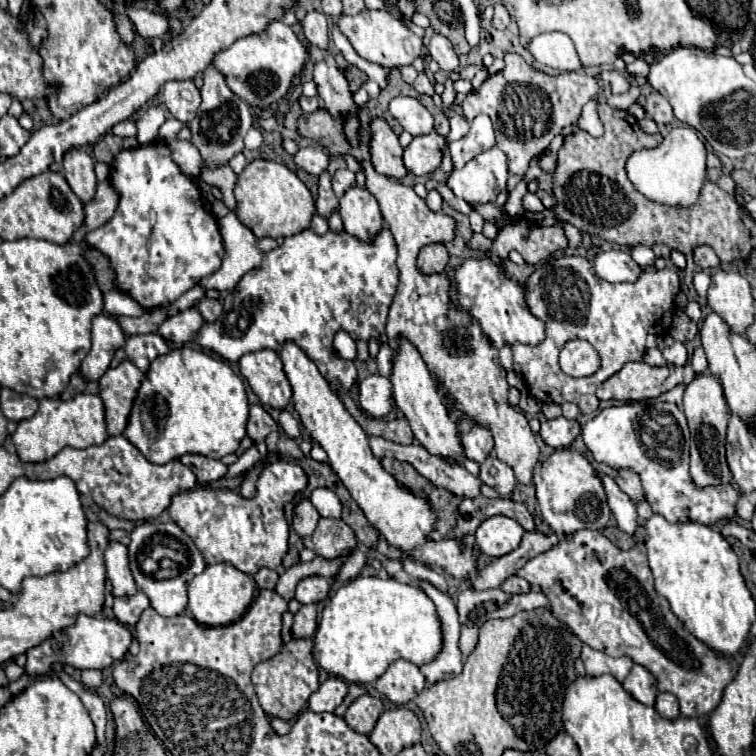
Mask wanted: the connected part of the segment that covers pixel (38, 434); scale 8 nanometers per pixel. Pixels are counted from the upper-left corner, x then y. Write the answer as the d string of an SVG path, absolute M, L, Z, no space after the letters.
M78 394L72 400L42 398L38 412L28 420L20 420L16 432L12 434L12 442L22 462L44 462L66 446L88 448L102 444L106 438L108 432L104 424L104 404L100 396L94 394Z

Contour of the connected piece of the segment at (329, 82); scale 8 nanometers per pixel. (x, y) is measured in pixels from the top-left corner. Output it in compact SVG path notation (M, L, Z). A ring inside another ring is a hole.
M318 62L314 66L314 82L318 86L318 96L322 100L322 106L332 114L342 114L346 118L344 130L350 144L356 144L358 134L358 106L352 100L352 92L348 90L348 82L344 74L338 68L330 68L326 62Z

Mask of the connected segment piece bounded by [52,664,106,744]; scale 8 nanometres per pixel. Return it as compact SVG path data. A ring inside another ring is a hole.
M54 664L52 668L60 672L60 680L62 680L72 692L76 692L76 694L80 696L80 700L84 702L84 706L86 706L86 710L88 710L88 714L90 714L94 726L96 726L96 740L98 740L98 744L102 744L102 742L104 742L104 728L106 728L106 708L104 708L102 700L100 700L92 690L84 688L80 682L74 682L68 674L64 674L64 672L62 672L62 664Z

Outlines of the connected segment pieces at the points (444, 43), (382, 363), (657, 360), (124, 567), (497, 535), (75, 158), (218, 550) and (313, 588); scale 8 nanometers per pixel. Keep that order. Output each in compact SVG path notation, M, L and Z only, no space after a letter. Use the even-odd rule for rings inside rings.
M434 34L430 40L430 48L428 48L430 56L438 62L438 66L446 72L452 72L458 68L458 56L450 44L450 40L442 34Z
M378 342L378 346L380 346L380 352L378 352L378 372L382 374L382 376L390 376L390 372L392 372L392 350L390 350L390 346L388 344L382 344L382 342Z
M652 348L644 354L644 362L650 364L650 366L666 366L666 360L662 356L662 352L658 348Z
M110 542L104 558L108 580L114 586L114 596L132 596L136 592L136 584L128 566L128 548L120 542Z
M492 516L476 528L476 544L480 552L492 558L500 558L518 548L524 536L524 528L508 516Z
M72 148L64 156L64 176L74 190L74 194L82 200L88 202L94 198L96 192L96 176L94 176L94 160L82 150L82 148Z
M274 460L270 464L270 486L258 486L258 496L248 500L228 488L196 486L172 496L166 508L168 518L190 536L206 564L232 564L246 574L256 574L262 566L278 568L288 550L288 522L284 506L306 488L306 476L294 462ZM280 486L280 494L278 494Z
M308 576L298 582L296 588L296 600L300 604L310 604L310 602L320 602L328 596L330 582L322 576Z

